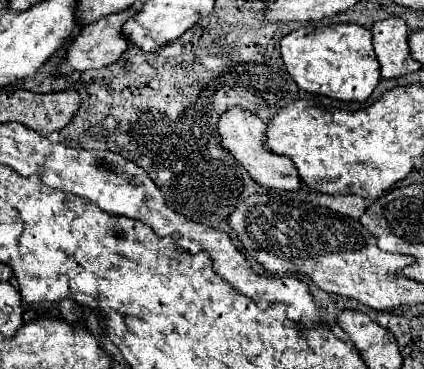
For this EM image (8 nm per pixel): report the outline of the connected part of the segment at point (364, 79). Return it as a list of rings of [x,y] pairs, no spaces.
[[[356,23],[330,27],[304,25],[282,39],[282,59],[290,77],[308,93],[326,95],[338,101],[364,103],[380,81],[380,67],[370,43],[370,29]]]

